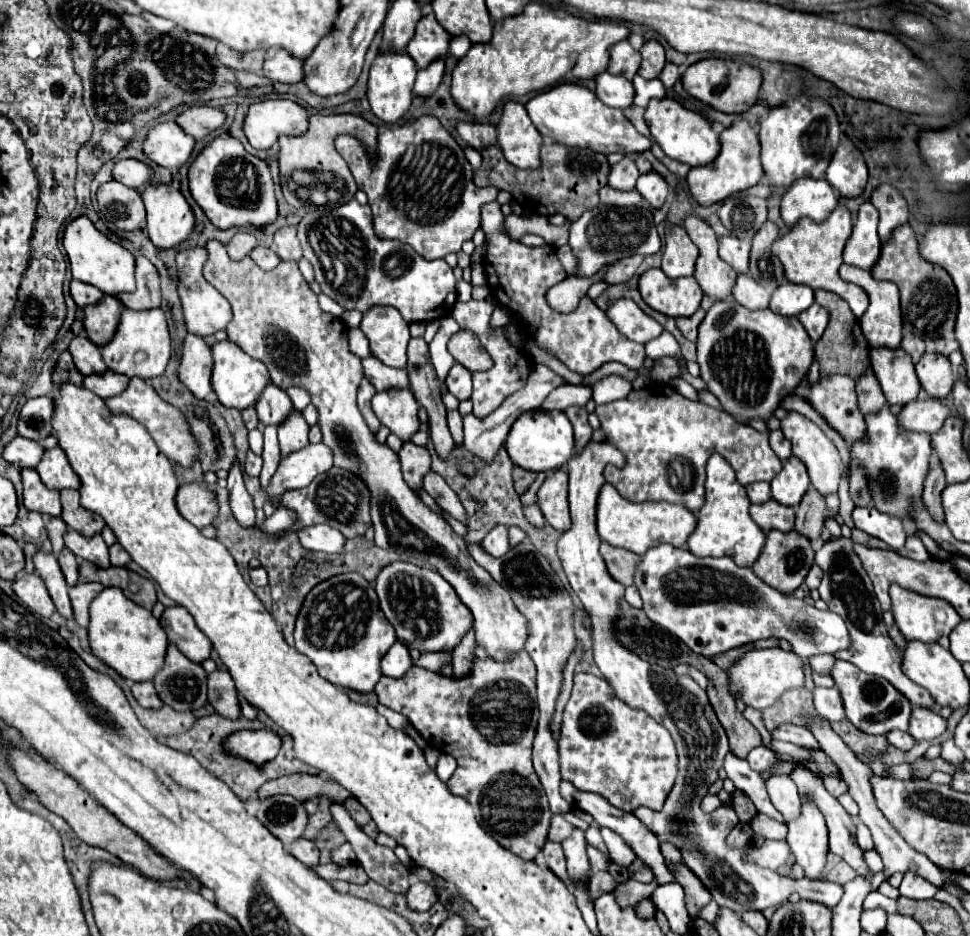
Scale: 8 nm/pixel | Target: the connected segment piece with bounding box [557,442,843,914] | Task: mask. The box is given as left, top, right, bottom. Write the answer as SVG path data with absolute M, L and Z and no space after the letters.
M591 442L583 452L575 454L569 460L569 510L573 526L557 542L557 552L573 592L579 596L585 610L589 612L593 624L595 664L621 700L629 702L631 706L643 708L657 722L669 728L673 740L677 742L677 786L673 786L663 810L653 811L647 807L639 807L633 814L659 836L659 842L671 840L681 848L683 862L701 878L701 882L709 888L713 900L723 908L735 910L737 914L743 914L747 910L763 912L767 908L783 906L791 892L800 894L801 899L833 908L843 896L841 884L809 878L793 880L743 862L741 848L733 850L725 844L725 836L739 822L739 818L701 812L699 802L707 794L707 788L717 780L717 770L723 766L723 758L729 752L727 734L717 720L705 690L701 690L689 676L675 676L673 670L641 660L617 638L617 622L621 618L621 600L625 598L625 586L611 578L605 560L599 554L601 538L597 534L597 496L601 492L601 486L605 484L605 464L623 466L623 454L605 442Z

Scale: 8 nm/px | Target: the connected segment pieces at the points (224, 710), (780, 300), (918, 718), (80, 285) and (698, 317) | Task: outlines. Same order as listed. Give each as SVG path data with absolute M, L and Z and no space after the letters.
M215 670L207 676L209 686L209 704L217 714L229 720L237 720L241 716L239 694L235 690L235 682L227 670Z
M787 282L785 286L779 286L775 290L769 308L775 314L781 314L781 316L799 316L813 302L815 302L813 300L813 290L809 286Z
M913 706L911 722L909 722L909 734L915 740L933 740L939 738L947 728L947 720L939 714L937 708L925 708L925 706Z
M71 280L71 296L75 300L75 304L79 308L85 308L93 302L99 302L103 298L103 292L97 290L95 286L89 286L85 282L79 282L79 280Z
M699 308L699 310L697 310L693 316L689 316L689 318L677 318L677 328L681 330L681 334L683 334L687 340L695 342L695 340L697 340L697 328L699 328L699 324L701 324L703 318L705 318L705 310Z

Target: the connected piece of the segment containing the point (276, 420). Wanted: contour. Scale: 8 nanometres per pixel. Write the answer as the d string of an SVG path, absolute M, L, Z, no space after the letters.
M269 384L265 388L265 394L261 394L255 410L257 410L259 420L265 426L279 426L279 424L283 424L289 418L289 414L295 408L293 408L289 396L281 388Z

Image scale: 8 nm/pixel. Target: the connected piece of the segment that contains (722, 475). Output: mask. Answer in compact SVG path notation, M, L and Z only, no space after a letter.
M713 454L707 462L705 490L705 506L697 514L699 524L687 540L687 548L697 556L729 556L737 566L753 566L765 546L765 532L751 520L751 500L737 482L735 470L721 454Z

